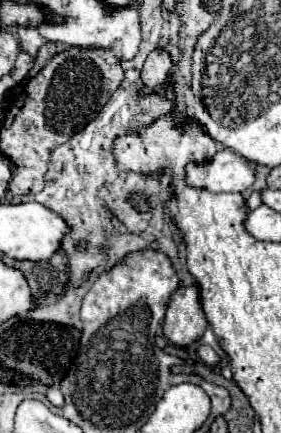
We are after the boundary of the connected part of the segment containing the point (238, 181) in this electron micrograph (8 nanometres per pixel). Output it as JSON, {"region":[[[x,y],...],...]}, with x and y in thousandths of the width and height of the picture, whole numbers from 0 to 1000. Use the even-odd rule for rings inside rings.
{"region":[[[801,342],[737,374],[673,374],[658,383],[658,420],[751,443],[865,443],[900,425],[900,388],[900,374]]]}

